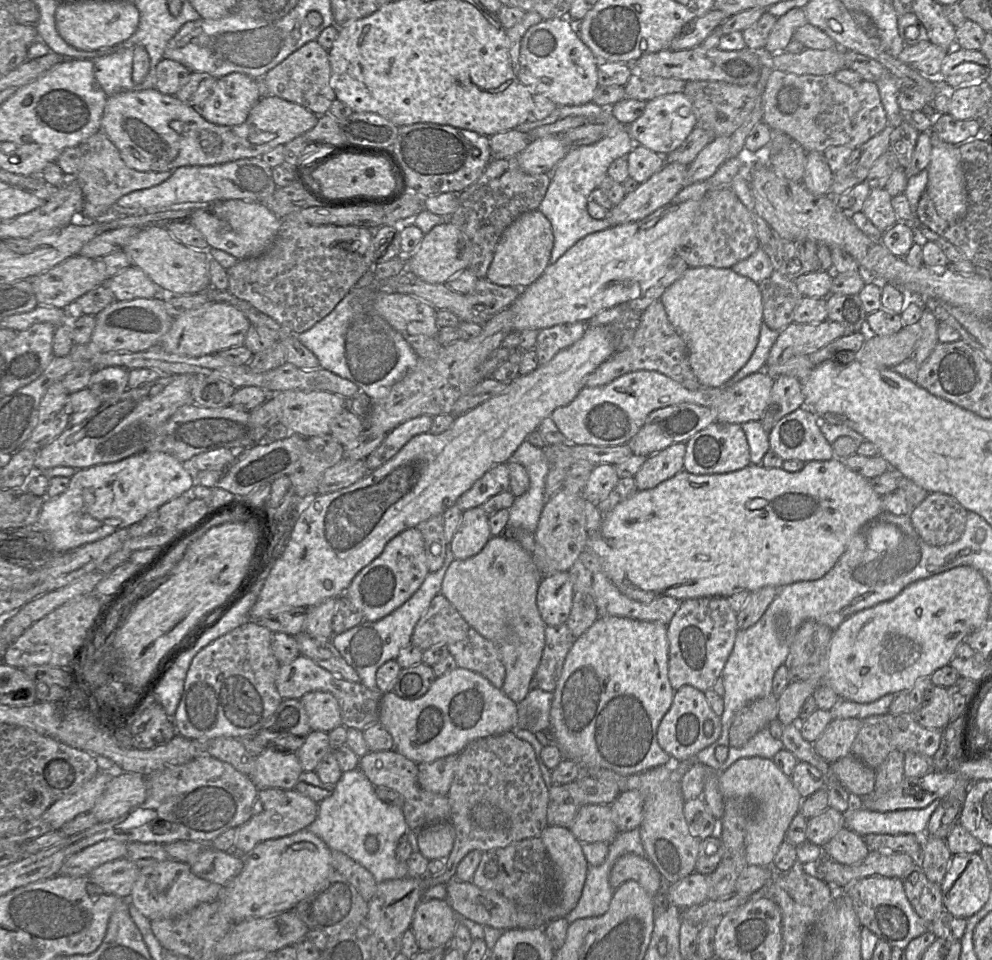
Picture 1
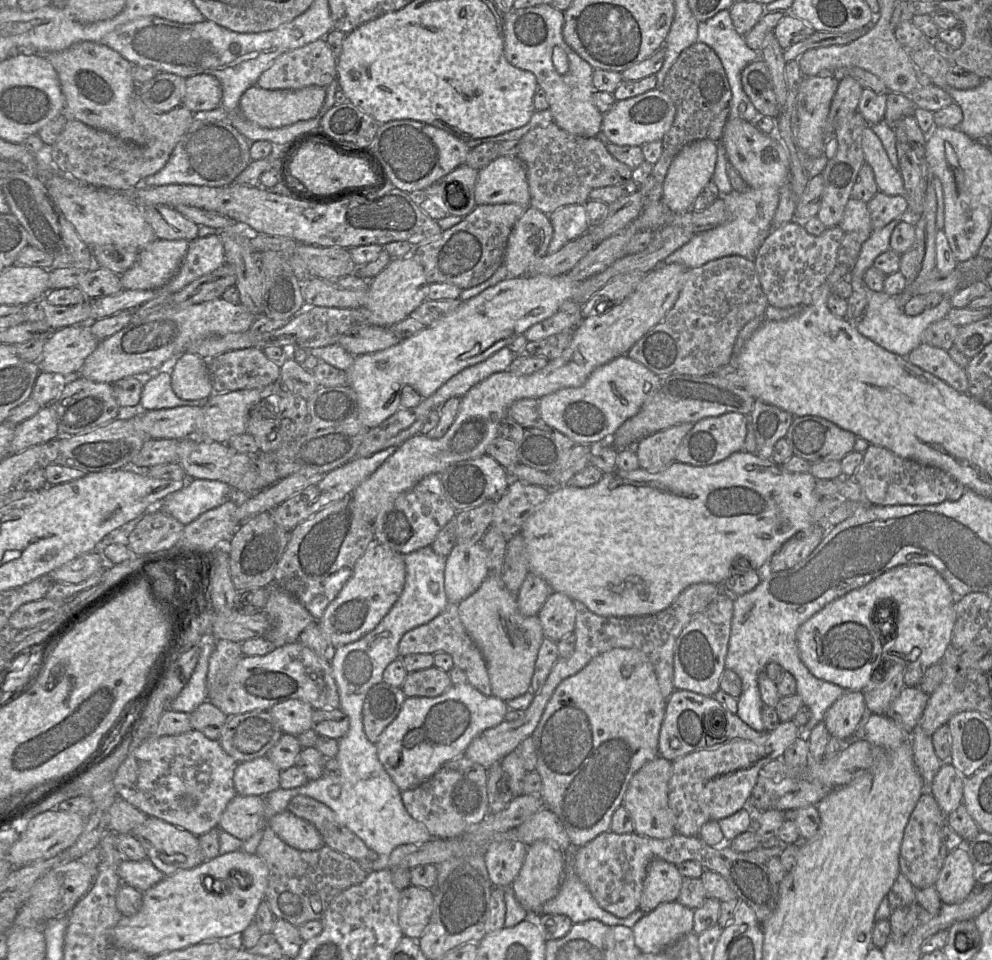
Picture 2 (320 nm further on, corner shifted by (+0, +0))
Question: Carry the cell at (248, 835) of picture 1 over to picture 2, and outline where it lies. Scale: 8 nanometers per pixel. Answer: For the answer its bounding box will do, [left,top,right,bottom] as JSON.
[218,795,265,841]

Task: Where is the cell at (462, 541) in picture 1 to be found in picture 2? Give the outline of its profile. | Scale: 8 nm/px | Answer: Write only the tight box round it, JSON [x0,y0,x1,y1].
[444,543,488,604]

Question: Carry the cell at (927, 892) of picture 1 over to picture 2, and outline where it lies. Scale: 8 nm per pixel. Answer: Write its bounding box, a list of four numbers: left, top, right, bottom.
[899,792,949,889]

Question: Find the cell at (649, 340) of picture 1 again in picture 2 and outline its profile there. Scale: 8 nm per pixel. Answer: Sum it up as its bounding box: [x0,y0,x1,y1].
[626,255,767,377]

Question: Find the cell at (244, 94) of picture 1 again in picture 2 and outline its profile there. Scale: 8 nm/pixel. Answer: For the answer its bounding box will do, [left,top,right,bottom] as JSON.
[183,74,222,114]

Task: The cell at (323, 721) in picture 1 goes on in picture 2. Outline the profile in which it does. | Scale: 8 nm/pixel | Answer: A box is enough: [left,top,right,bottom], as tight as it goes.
[268,699,314,736]

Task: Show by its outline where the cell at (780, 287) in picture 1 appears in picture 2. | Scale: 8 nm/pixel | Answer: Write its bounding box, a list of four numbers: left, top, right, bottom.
[754,220,845,308]

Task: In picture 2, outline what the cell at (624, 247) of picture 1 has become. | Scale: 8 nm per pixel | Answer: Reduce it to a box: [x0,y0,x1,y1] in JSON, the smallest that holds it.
[347,273,581,429]

